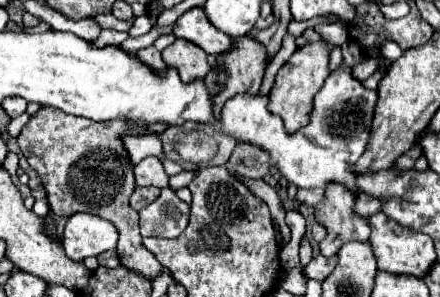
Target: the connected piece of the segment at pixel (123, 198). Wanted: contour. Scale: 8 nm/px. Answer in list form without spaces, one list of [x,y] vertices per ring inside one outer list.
[[[41,108],[17,136],[23,156],[43,180],[47,200],[57,216],[75,212],[93,212],[109,222],[119,232],[117,252],[121,264],[153,280],[161,272],[159,260],[143,246],[139,232],[139,212],[129,206],[129,196],[135,190],[133,168],[121,144],[121,134],[127,134],[127,120],[93,122],[71,116],[55,108]]]

